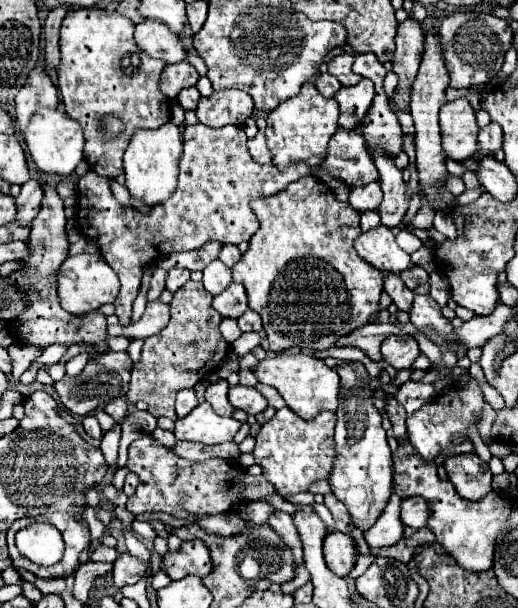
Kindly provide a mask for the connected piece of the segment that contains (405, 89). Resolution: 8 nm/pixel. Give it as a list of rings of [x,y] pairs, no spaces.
[[[407,18],[397,26],[395,36],[395,56],[393,56],[393,72],[399,76],[399,86],[395,92],[395,108],[409,112],[409,88],[417,76],[419,62],[423,56],[423,26],[421,22]]]

